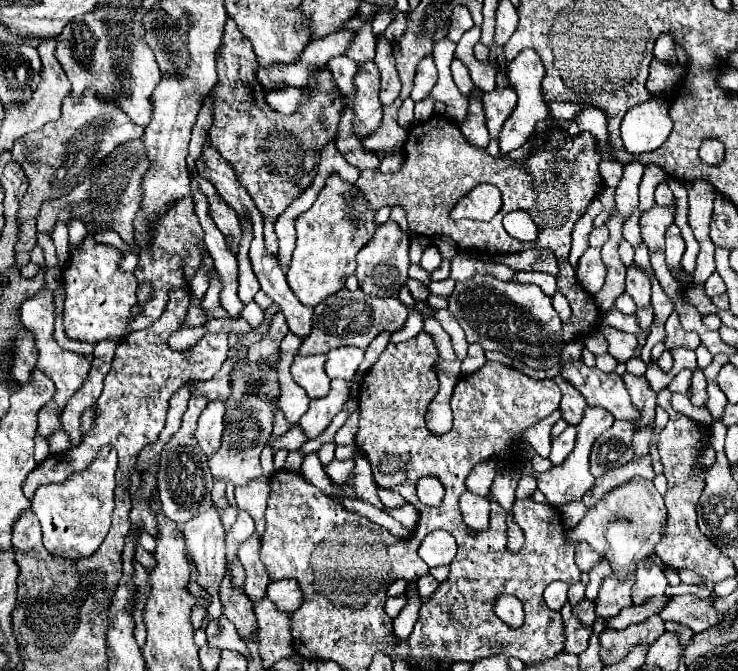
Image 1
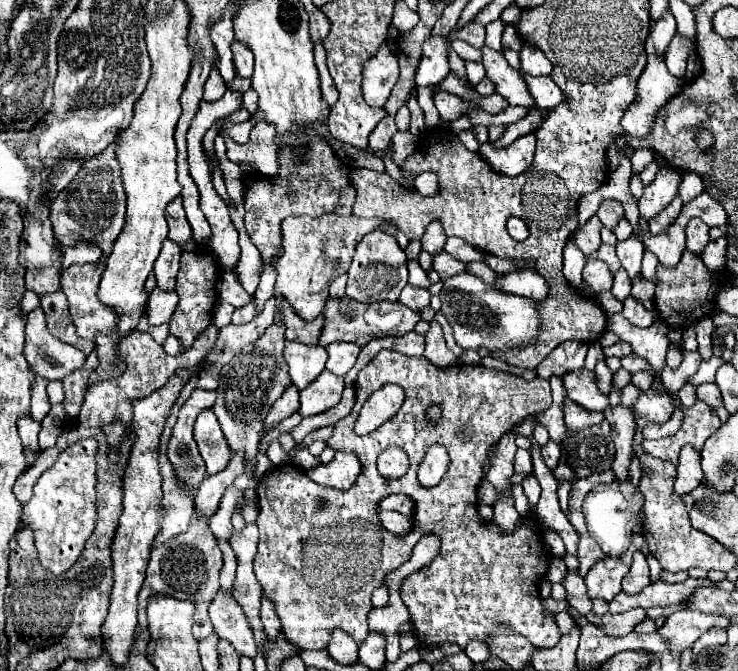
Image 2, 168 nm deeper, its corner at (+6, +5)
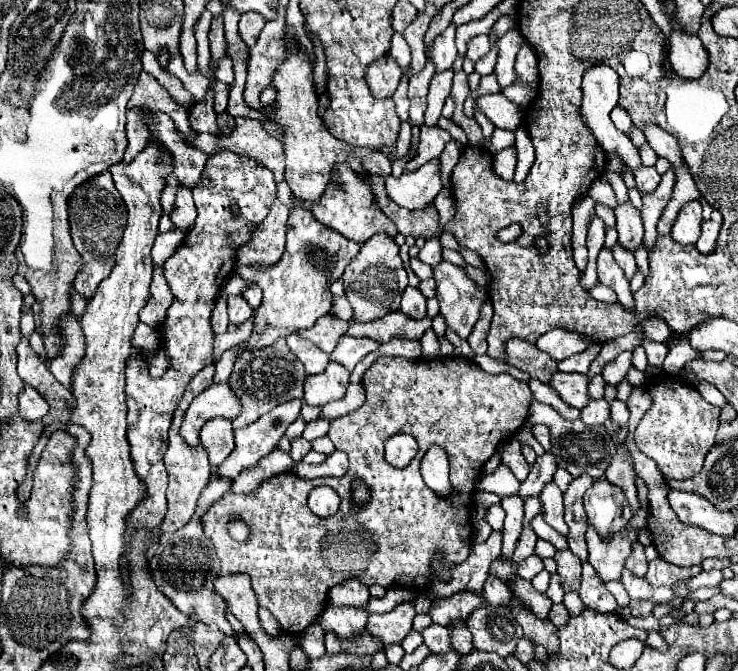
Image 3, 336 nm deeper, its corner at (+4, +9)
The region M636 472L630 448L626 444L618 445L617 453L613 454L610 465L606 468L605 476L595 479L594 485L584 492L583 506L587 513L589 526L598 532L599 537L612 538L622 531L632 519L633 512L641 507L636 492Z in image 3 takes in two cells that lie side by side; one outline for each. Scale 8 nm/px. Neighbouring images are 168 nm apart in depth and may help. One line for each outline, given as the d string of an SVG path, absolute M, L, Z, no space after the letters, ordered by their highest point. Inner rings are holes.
M626 444L618 445L617 453L613 454L612 462L606 468L604 478L610 483L621 487L633 512L638 511L641 507L636 492L636 477L630 448Z
M604 477L595 479L594 485L584 492L583 506L589 526L605 540L625 529L633 516L624 491Z

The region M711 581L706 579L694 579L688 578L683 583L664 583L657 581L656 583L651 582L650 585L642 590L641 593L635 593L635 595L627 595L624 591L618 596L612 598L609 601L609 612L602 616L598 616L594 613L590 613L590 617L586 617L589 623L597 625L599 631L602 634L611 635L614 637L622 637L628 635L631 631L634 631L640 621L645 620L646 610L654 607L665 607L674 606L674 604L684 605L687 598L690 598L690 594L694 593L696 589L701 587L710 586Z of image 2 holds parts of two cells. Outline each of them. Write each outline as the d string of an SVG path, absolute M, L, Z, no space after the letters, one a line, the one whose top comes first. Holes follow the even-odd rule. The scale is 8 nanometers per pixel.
M688 578L683 583L664 583L657 581L635 595L627 595L624 591L609 601L609 612L622 613L636 608L648 610L654 607L674 606L674 604L684 605L690 594L696 589L710 586L711 581L706 579Z
M642 608L632 609L622 613L607 612L602 616L590 613L590 617L586 617L589 623L597 625L602 634L614 637L622 637L634 631L640 621L645 620L646 610Z

